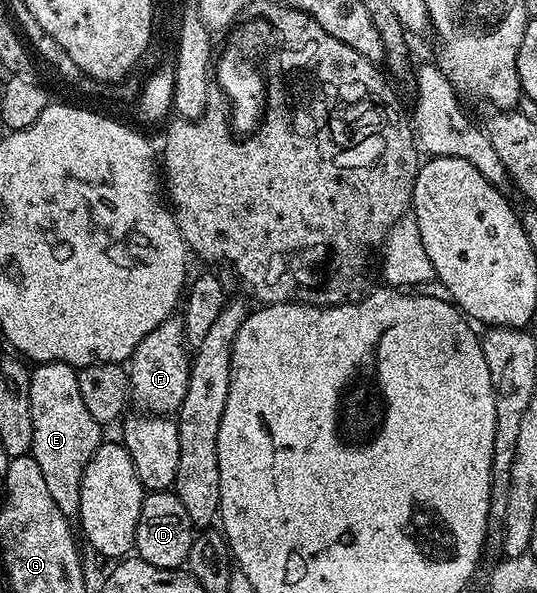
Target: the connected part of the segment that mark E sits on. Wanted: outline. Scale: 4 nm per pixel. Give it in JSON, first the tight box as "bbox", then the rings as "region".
{"bbox":[29,361,101,519],"region":[[[45,361],[31,369],[29,403],[33,415],[33,443],[30,456],[37,459],[41,476],[53,495],[53,503],[61,507],[61,515],[68,519],[79,516],[81,507],[81,479],[89,459],[101,443],[100,422],[89,415],[79,390],[79,374],[76,366],[60,361]]]}

